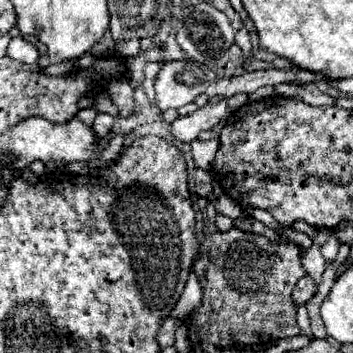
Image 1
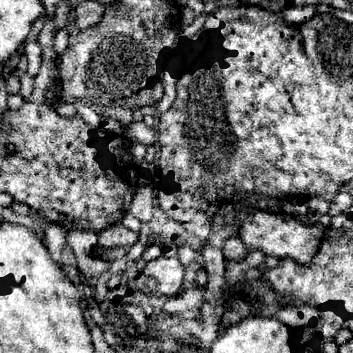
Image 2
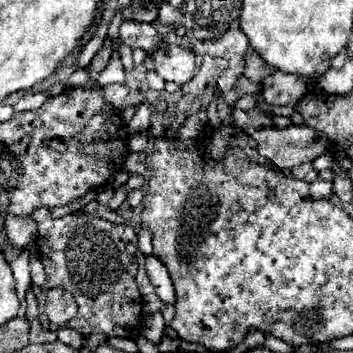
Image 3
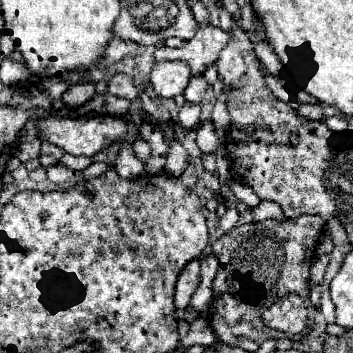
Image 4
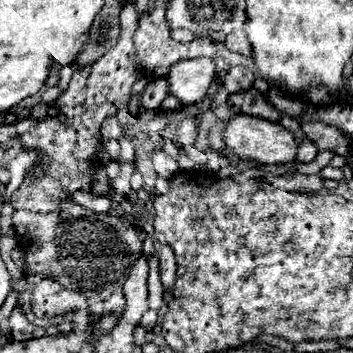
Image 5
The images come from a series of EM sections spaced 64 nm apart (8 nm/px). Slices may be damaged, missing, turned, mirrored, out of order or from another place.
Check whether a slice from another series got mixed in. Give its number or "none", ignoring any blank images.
none

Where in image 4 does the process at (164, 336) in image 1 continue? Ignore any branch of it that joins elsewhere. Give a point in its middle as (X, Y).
(192, 275)

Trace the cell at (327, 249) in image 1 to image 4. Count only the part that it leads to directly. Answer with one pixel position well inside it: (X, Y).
(327, 307)

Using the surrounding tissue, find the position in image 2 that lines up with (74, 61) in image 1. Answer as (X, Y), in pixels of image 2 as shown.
(257, 321)

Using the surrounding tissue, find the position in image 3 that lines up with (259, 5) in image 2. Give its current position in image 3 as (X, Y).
(228, 350)

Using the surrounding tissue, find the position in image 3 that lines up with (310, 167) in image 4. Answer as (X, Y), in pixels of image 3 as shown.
(37, 155)

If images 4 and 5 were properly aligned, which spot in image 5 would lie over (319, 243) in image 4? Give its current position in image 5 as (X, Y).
(21, 239)

